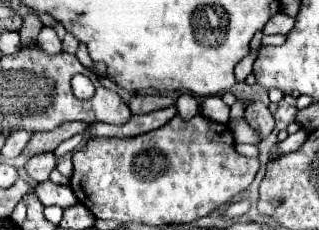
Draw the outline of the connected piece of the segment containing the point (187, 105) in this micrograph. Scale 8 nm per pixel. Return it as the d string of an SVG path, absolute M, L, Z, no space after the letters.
M183 93L183 95L177 99L175 107L177 107L177 113L179 113L183 119L191 119L191 117L195 117L195 115L199 113L199 103L197 103L197 99L191 97L191 95L187 95L187 93Z

